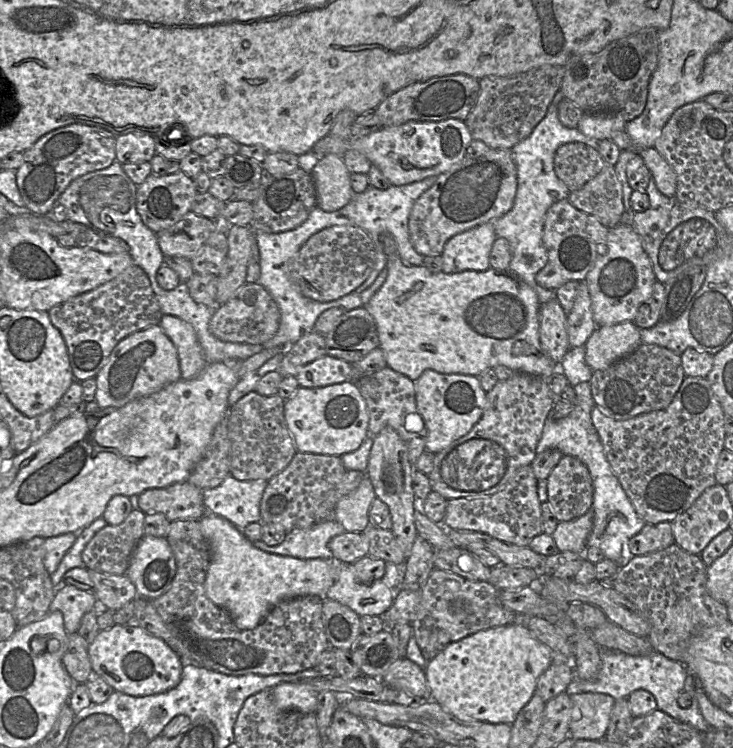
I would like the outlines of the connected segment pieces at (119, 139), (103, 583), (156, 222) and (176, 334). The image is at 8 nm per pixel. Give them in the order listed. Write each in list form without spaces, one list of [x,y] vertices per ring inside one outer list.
[[[146,133],[116,136],[115,161],[120,164],[150,161],[156,154],[155,138]]]
[[[88,570],[96,587],[99,609],[119,610],[137,596],[137,589],[129,577]]]
[[[182,171],[168,175],[155,175],[151,173],[143,183],[138,185],[136,194],[137,212],[144,224],[154,233],[171,227],[186,213],[191,211],[191,205],[197,190],[192,178]]]
[[[165,314],[159,325],[177,350],[181,379],[198,377],[207,362],[193,327],[178,317]]]

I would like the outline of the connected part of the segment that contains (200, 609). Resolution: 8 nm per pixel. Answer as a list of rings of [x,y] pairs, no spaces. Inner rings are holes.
[[[199,520],[172,521],[166,535],[176,561],[176,574],[170,588],[153,599],[153,605],[172,634],[187,650],[187,655],[199,666],[227,675],[293,674],[314,668],[320,654],[330,647],[323,624],[324,599],[317,595],[282,600],[268,612],[254,629],[240,629],[231,616],[206,595],[205,580],[211,562],[210,546],[201,531]]]

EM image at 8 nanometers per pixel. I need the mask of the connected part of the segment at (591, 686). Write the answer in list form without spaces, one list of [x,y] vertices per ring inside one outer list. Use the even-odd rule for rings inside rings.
[[[599,647],[599,656],[602,668],[597,678],[592,681],[585,681],[574,676],[568,686],[569,693],[597,692],[608,694],[618,700],[628,698],[636,690],[644,689],[655,697],[657,709],[667,713],[672,718],[694,727],[700,732],[708,732],[714,728],[704,719],[696,695],[693,696],[692,701],[690,700],[690,706],[687,708],[678,705],[677,697],[683,691],[685,680],[689,676],[689,670],[679,661],[672,660],[656,651],[648,655],[632,656],[601,647]]]

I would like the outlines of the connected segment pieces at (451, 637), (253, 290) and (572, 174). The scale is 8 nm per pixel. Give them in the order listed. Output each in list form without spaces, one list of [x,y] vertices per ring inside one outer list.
[[[433,569],[421,590],[416,617],[411,623],[423,657],[429,662],[451,642],[481,630],[512,624],[516,613],[502,605],[499,592],[488,581],[470,580],[453,572]]]
[[[246,283],[229,301],[213,309],[209,330],[224,342],[262,345],[276,334],[279,325],[280,310],[269,292],[258,283]]]
[[[582,142],[559,146],[554,155],[554,171],[570,192],[579,190],[607,164],[597,149]]]

